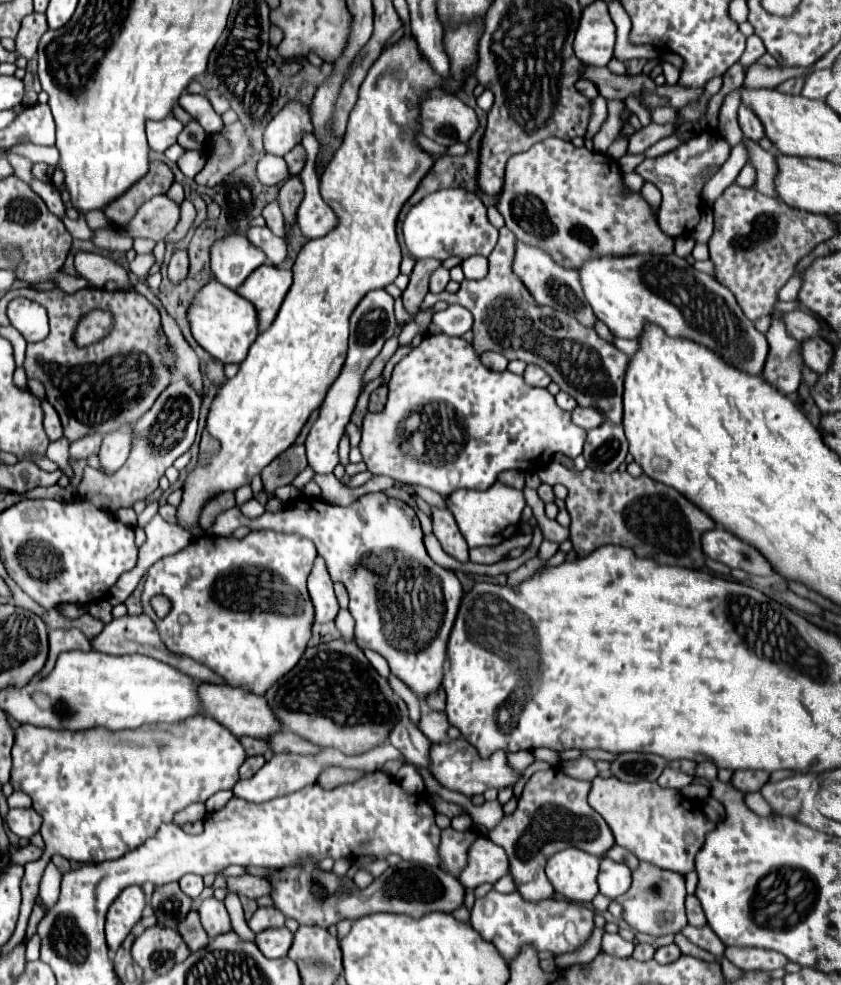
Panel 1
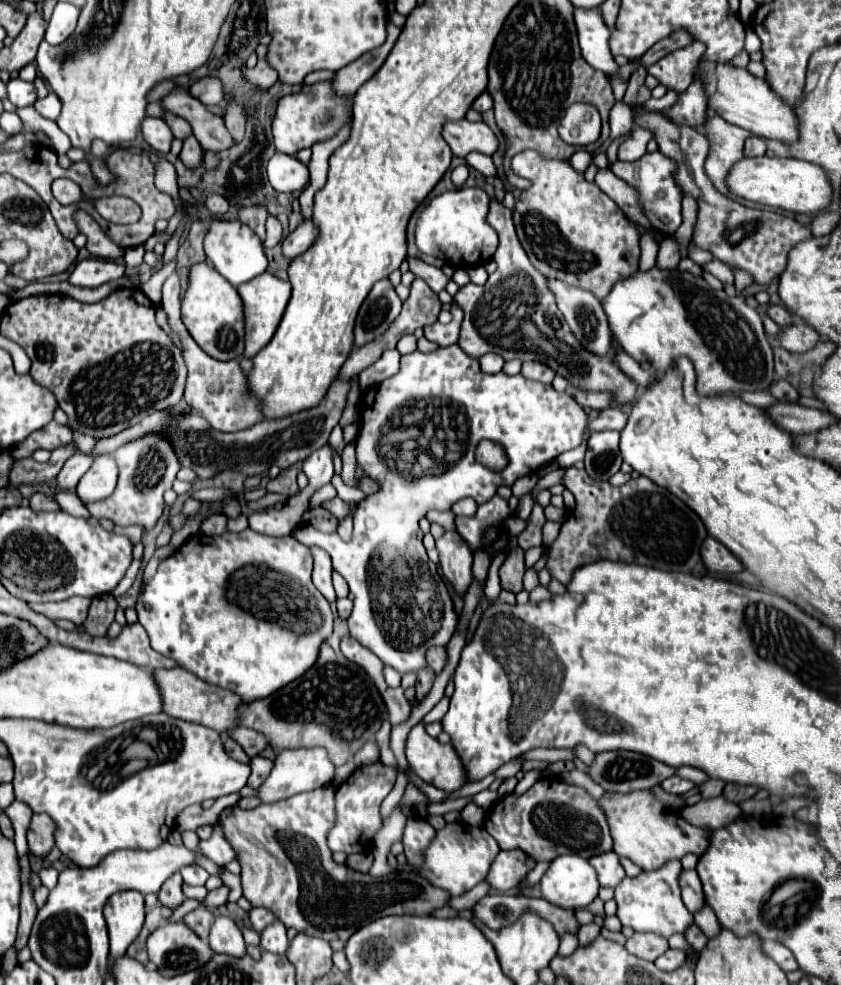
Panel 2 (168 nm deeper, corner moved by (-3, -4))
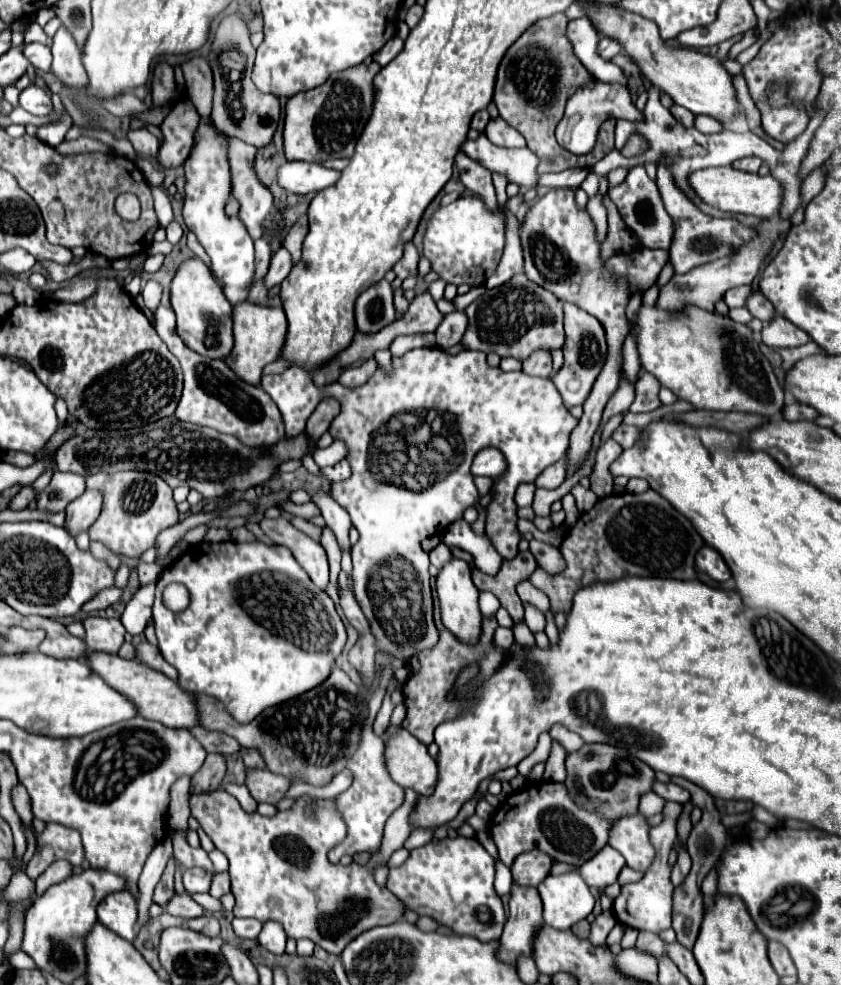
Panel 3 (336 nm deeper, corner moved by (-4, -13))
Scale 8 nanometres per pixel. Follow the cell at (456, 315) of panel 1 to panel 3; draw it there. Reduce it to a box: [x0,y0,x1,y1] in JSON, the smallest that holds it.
[436,311,468,349]

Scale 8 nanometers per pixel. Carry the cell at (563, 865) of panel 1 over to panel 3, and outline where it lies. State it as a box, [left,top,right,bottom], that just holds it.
[538,871,594,929]

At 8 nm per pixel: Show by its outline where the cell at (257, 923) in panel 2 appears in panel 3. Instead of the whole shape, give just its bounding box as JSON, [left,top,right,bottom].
[232,917,264,939]

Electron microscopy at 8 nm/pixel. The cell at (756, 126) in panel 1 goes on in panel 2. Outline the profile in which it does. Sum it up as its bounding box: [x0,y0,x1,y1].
[743,136,767,156]

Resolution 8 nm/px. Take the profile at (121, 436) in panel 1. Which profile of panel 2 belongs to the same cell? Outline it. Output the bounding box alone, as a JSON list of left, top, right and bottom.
[75,456,117,506]

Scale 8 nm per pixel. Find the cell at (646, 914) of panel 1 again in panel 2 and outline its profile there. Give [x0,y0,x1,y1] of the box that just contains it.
[615,860,693,938]

